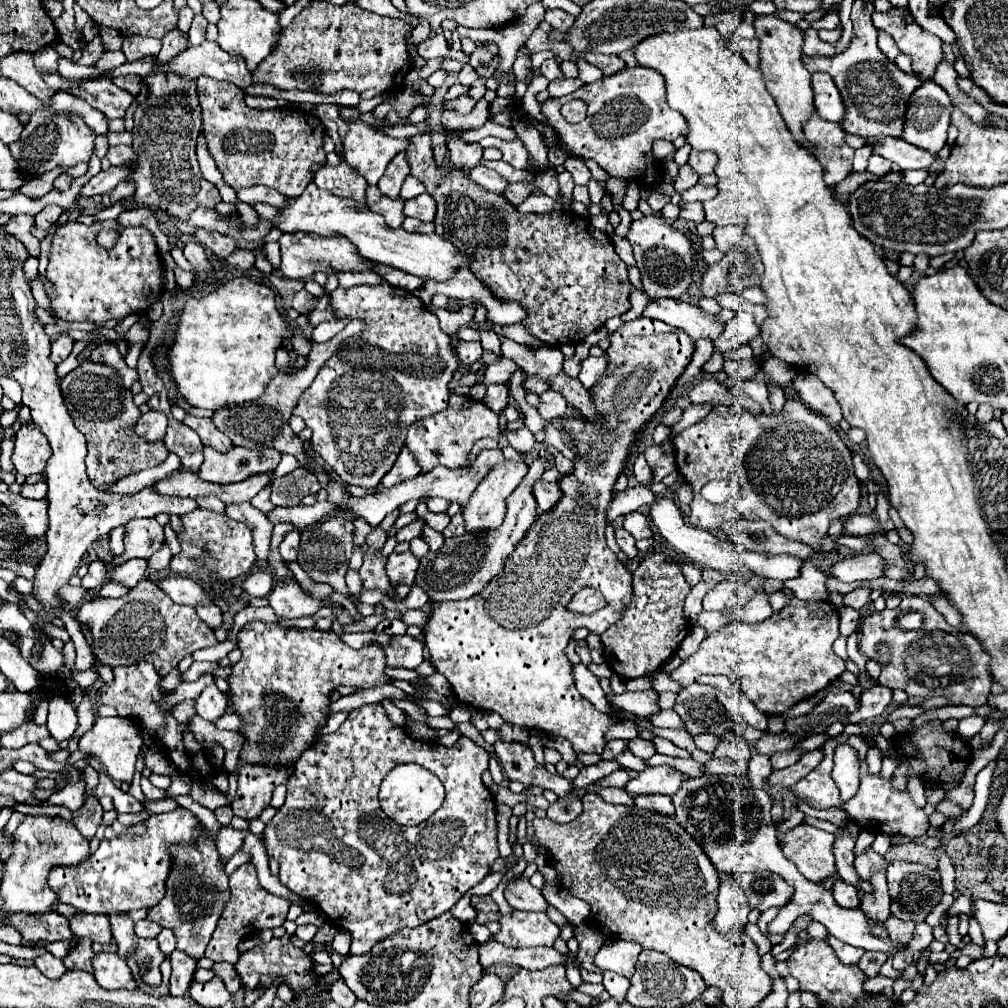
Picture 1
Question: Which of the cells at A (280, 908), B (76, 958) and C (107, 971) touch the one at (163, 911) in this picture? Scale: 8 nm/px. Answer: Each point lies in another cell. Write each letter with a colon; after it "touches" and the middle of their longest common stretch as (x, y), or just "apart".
A: touches (219, 916)
B: apart
C: apart

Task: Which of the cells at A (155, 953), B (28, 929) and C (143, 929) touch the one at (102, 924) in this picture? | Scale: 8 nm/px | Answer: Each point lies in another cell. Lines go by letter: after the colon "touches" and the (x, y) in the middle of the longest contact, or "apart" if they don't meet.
A: apart
B: touches (70, 929)
C: apart

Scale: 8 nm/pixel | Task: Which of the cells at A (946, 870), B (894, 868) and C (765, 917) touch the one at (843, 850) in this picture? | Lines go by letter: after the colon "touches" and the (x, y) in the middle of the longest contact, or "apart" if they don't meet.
A: apart
B: apart
C: apart

